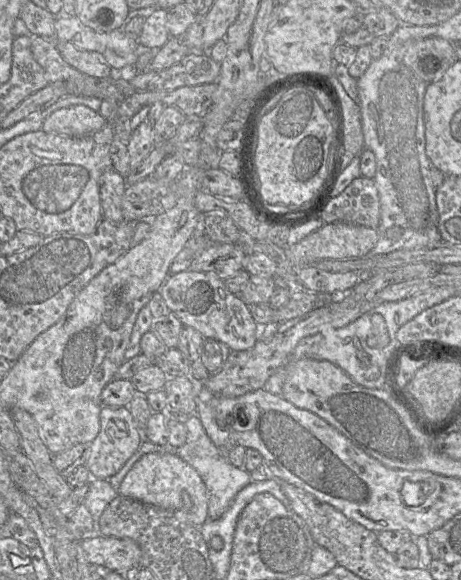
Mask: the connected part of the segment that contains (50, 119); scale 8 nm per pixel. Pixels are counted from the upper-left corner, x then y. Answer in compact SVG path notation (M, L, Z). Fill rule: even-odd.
M75 105L61 108L48 116L42 131L63 136L90 135L107 124L99 112L84 105Z

